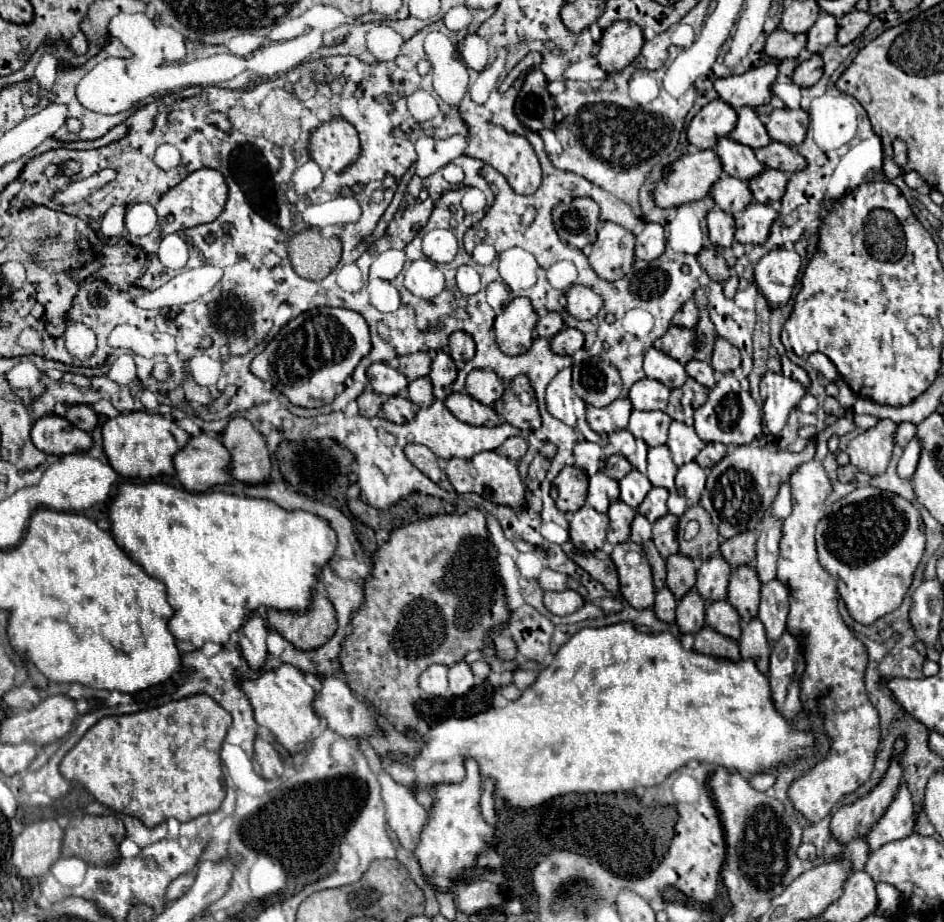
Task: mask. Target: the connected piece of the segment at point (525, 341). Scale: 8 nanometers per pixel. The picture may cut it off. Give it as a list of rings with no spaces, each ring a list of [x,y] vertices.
[[[513,298],[495,318],[495,334],[501,352],[517,356],[529,350],[537,320],[539,316],[529,298]]]

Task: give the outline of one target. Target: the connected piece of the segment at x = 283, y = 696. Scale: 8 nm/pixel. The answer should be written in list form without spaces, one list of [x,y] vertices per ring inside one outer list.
[[[281,664],[279,668],[267,670],[255,680],[249,678],[239,678],[237,686],[241,686],[241,692],[247,694],[253,710],[255,710],[255,722],[259,726],[265,726],[271,730],[271,734],[281,742],[291,754],[305,748],[311,740],[313,728],[321,722],[313,708],[311,700],[315,698],[315,690],[305,682],[305,676],[301,674],[299,668],[291,664]]]

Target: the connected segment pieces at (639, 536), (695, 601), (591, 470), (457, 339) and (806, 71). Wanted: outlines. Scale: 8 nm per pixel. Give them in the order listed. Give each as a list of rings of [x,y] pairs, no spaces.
[[[637,514],[631,524],[631,542],[643,544],[647,540],[651,540],[651,522],[645,516]]]
[[[691,590],[677,604],[677,626],[681,634],[697,634],[705,626],[705,602]]]
[[[593,442],[575,444],[575,466],[581,468],[583,472],[587,472],[589,476],[603,470],[605,460],[607,460],[607,456],[599,444],[593,444]]]
[[[453,332],[449,338],[449,348],[451,348],[451,358],[457,362],[457,366],[463,366],[475,356],[475,342],[465,332]]]
[[[813,54],[809,60],[801,62],[801,64],[795,68],[793,82],[795,82],[797,86],[809,88],[809,86],[815,86],[821,76],[823,76],[823,62],[821,62],[821,56],[819,56],[819,54]]]

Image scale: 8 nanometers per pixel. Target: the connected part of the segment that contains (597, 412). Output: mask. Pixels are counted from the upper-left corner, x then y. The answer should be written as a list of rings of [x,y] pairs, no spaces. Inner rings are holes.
[[[623,398],[611,402],[605,408],[587,406],[587,422],[591,430],[595,430],[597,434],[611,434],[627,428],[629,414],[631,414],[631,402]]]

